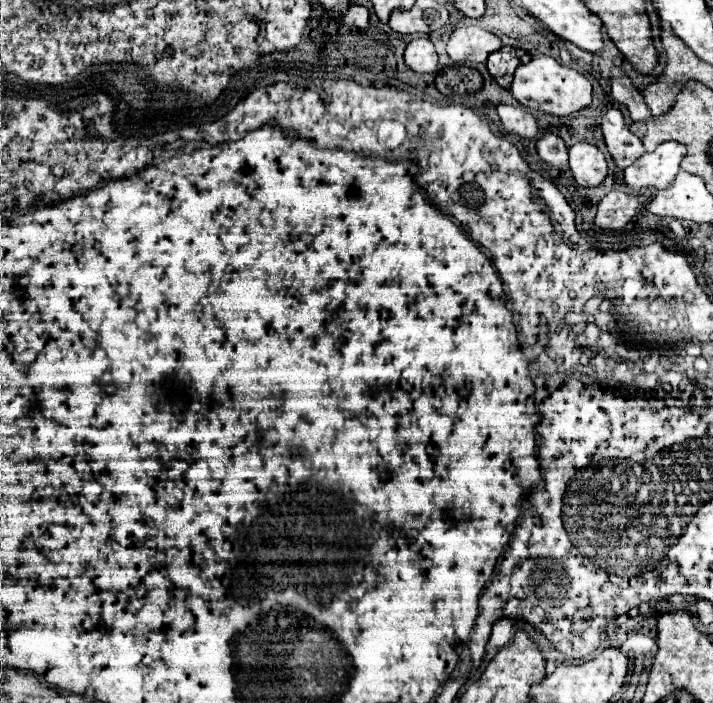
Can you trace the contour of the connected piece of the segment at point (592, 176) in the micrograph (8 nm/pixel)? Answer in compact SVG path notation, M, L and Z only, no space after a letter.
M578 142L570 148L570 170L576 182L584 188L600 186L608 174L608 164L602 150L588 142Z

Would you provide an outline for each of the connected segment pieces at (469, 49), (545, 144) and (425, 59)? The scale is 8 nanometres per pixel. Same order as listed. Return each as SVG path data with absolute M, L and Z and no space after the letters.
M458 26L454 28L446 52L458 64L476 64L486 62L488 54L502 48L502 42L496 34L482 30L480 26Z
M548 132L544 134L538 142L536 142L536 150L540 154L540 158L552 166L566 166L568 164L568 148L564 144L564 140L554 134L554 132Z
M414 38L404 52L404 62L418 74L438 72L438 54L428 38Z

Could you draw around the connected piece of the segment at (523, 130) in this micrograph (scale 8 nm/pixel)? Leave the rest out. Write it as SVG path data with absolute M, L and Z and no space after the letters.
M498 104L496 110L498 110L498 116L508 132L518 134L522 138L530 138L530 140L536 138L538 124L530 112L522 110L518 106L510 106L510 104Z

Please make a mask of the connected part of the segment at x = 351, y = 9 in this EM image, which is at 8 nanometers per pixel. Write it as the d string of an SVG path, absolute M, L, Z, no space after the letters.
M356 4L354 6L348 6L346 14L334 14L334 18L338 22L342 22L342 24L354 24L358 28L366 28L368 26L368 18L366 16L370 16L368 14L368 8L356 6Z

